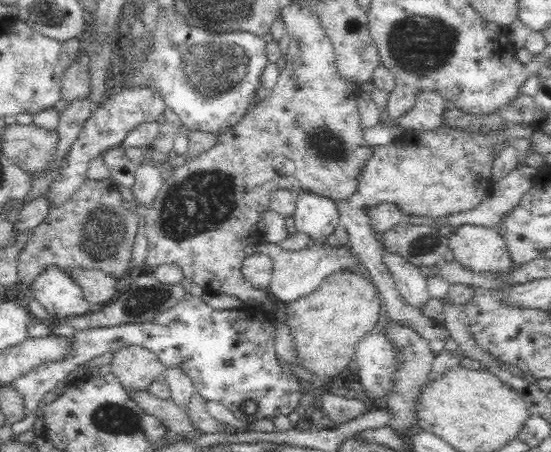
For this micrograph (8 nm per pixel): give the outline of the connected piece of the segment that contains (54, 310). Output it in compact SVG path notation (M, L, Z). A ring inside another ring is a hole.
M53 266L36 277L30 285L28 296L46 309L52 319L51 325L60 325L70 318L86 315L91 304L68 274Z

